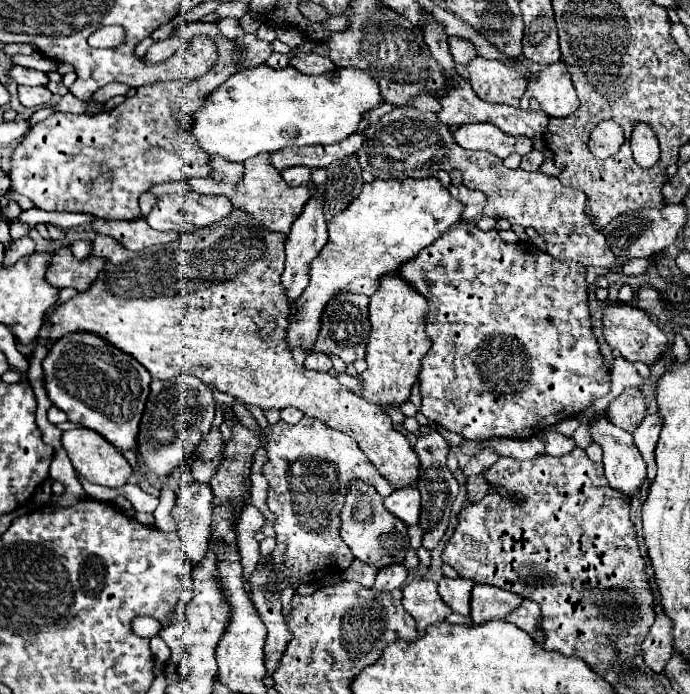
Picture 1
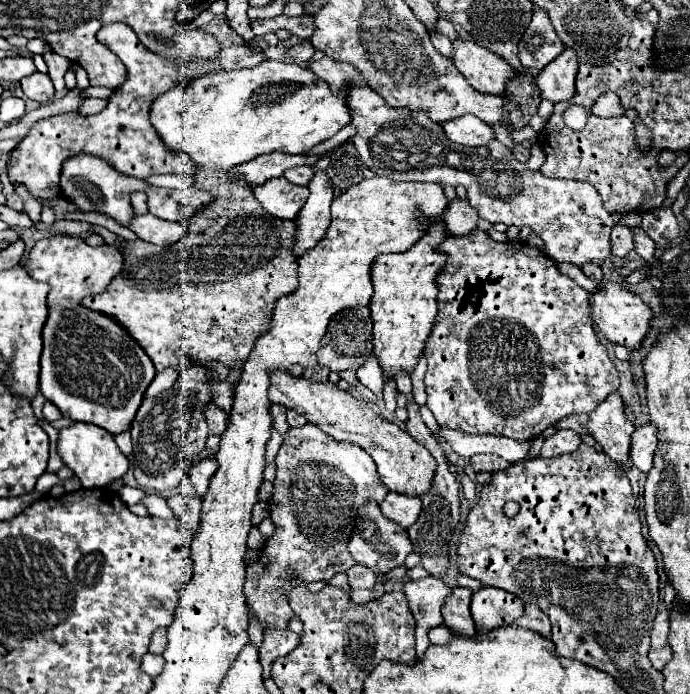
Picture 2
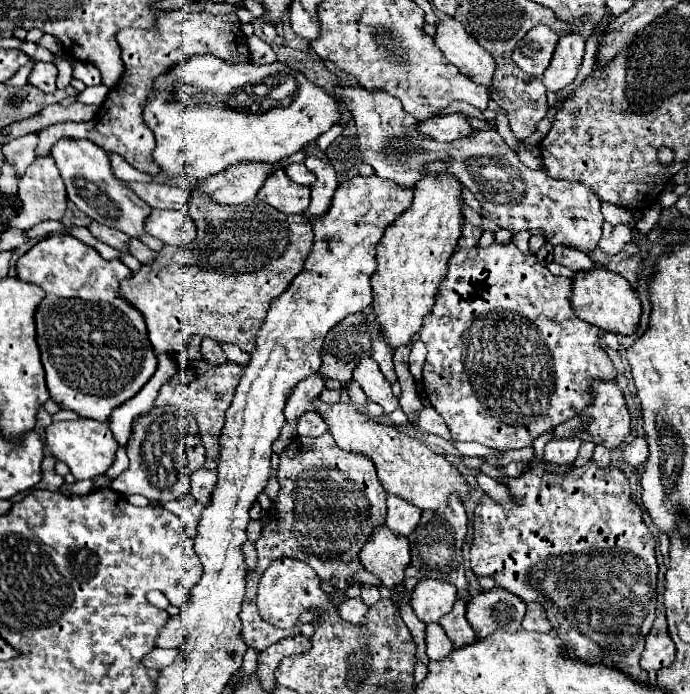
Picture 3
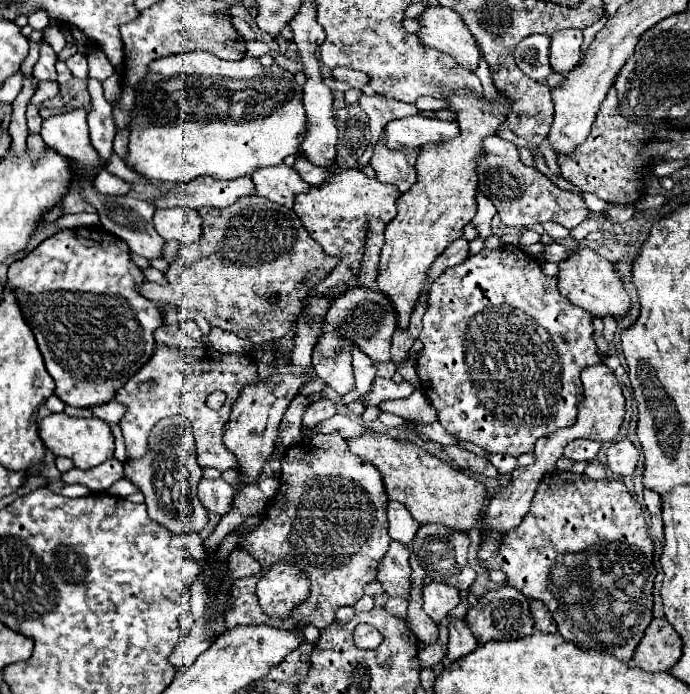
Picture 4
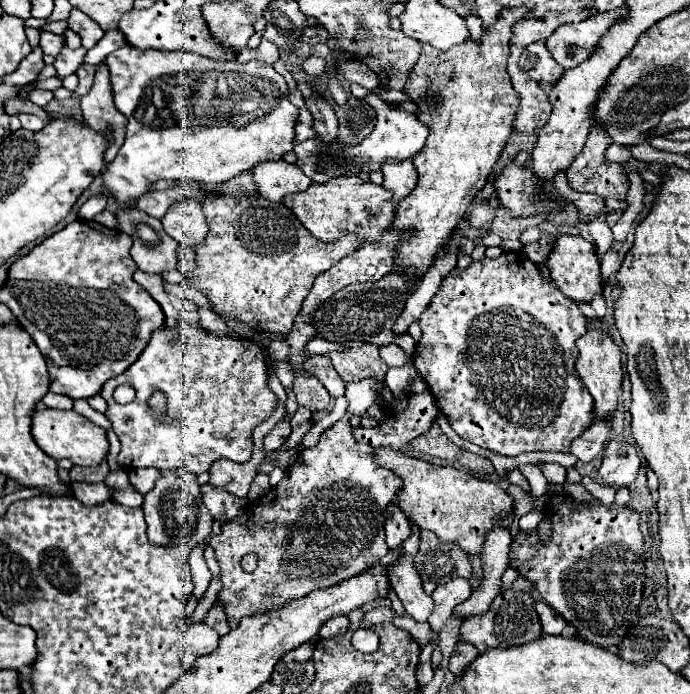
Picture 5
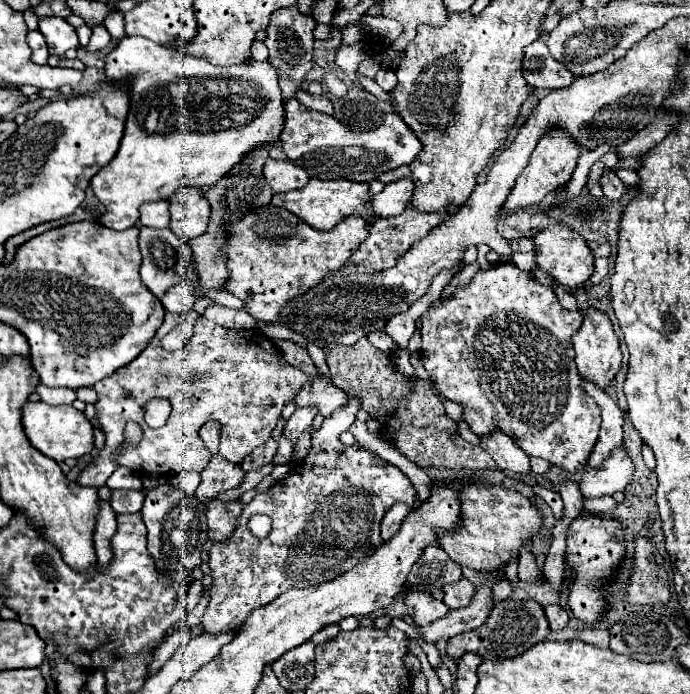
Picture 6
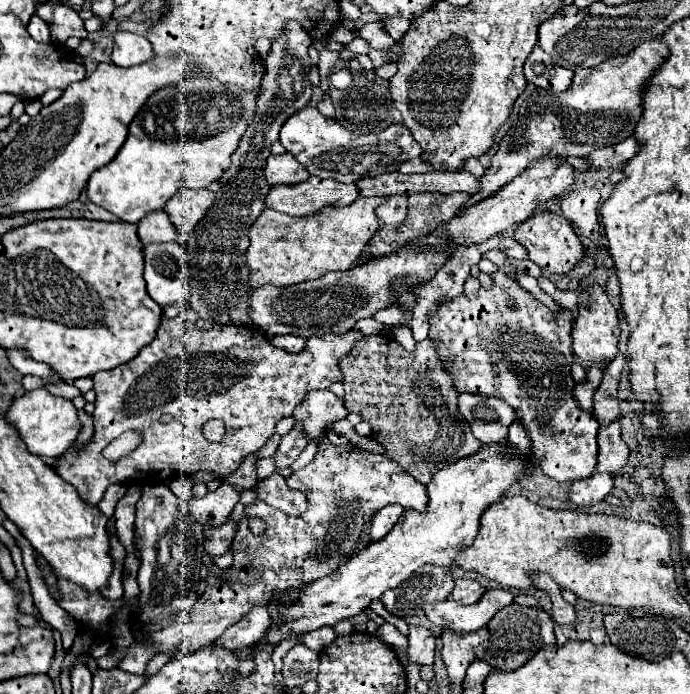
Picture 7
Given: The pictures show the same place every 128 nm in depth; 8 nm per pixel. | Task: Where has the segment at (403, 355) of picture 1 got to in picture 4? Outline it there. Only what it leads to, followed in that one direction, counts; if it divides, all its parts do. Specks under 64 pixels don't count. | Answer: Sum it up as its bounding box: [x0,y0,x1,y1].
[376,90,508,328]

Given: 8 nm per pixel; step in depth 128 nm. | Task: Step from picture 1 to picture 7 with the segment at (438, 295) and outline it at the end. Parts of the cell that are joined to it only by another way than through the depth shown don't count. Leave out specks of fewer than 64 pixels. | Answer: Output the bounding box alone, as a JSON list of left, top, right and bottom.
[428,270,600,482]

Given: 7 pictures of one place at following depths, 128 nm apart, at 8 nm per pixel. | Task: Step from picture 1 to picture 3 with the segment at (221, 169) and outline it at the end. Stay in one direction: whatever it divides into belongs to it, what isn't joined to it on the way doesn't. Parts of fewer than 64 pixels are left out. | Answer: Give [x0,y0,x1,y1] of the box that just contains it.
[120,188,470,510]

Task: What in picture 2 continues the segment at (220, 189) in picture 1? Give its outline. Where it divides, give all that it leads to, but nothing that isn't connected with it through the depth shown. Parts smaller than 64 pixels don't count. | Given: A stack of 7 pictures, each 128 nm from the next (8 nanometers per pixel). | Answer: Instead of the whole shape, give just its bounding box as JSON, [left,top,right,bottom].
[146,174,308,220]

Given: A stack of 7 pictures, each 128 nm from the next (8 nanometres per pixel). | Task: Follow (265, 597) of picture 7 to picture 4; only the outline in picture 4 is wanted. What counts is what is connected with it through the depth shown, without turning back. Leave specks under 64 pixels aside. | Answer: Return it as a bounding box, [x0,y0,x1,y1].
[226,378,414,630]

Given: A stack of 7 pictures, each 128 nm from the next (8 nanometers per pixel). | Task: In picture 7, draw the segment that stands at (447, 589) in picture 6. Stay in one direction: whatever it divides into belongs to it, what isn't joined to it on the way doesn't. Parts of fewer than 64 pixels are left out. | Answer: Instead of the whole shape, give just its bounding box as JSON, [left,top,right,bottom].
[452,578,486,604]

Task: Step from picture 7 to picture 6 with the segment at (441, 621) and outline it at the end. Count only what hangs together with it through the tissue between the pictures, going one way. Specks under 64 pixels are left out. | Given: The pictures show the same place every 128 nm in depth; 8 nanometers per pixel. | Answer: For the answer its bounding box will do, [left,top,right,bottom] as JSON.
[404,580,512,626]

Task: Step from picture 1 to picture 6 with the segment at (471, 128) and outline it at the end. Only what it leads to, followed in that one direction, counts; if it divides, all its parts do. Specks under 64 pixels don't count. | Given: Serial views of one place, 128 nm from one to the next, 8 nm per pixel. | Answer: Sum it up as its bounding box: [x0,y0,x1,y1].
[282,98,422,182]

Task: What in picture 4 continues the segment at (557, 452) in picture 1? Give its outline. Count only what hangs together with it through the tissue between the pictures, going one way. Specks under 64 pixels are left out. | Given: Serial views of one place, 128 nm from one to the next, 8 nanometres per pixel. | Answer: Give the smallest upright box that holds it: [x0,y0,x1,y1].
[564,440,600,462]

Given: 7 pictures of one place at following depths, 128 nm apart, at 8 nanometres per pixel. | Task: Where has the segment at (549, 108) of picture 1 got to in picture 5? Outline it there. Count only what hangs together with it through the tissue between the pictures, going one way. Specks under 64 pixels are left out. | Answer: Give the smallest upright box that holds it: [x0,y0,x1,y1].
[546,6,626,70]

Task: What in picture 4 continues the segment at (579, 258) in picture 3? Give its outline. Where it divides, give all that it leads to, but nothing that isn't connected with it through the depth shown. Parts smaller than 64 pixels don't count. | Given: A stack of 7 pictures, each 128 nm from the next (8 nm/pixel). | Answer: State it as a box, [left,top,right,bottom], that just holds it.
[546,242,570,264]

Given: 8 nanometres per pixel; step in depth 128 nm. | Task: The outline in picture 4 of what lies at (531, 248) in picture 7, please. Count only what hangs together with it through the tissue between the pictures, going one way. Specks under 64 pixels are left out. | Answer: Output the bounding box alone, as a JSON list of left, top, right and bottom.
[558,248,630,318]

